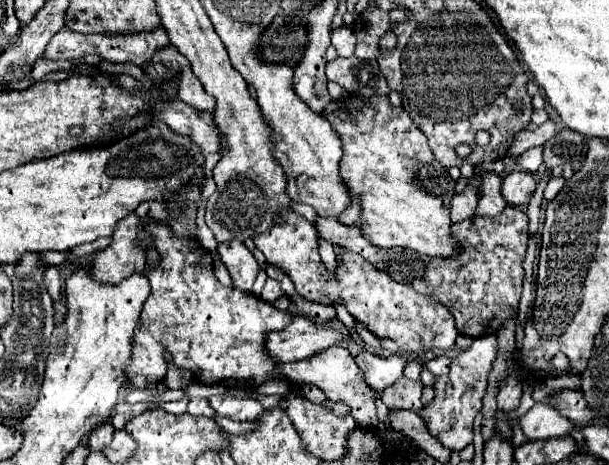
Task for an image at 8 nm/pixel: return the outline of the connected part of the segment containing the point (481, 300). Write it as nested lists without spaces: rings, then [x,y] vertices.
[[[506,207],[496,221],[492,217],[472,217],[454,225],[454,237],[462,243],[462,255],[454,259],[426,259],[416,251],[380,249],[360,233],[356,225],[344,225],[338,217],[318,217],[318,235],[332,245],[360,253],[376,269],[388,273],[394,281],[406,283],[424,295],[436,297],[450,309],[456,319],[456,327],[462,335],[482,337],[494,335],[502,323],[514,315],[524,281],[522,261],[528,241],[528,215],[518,207]]]

